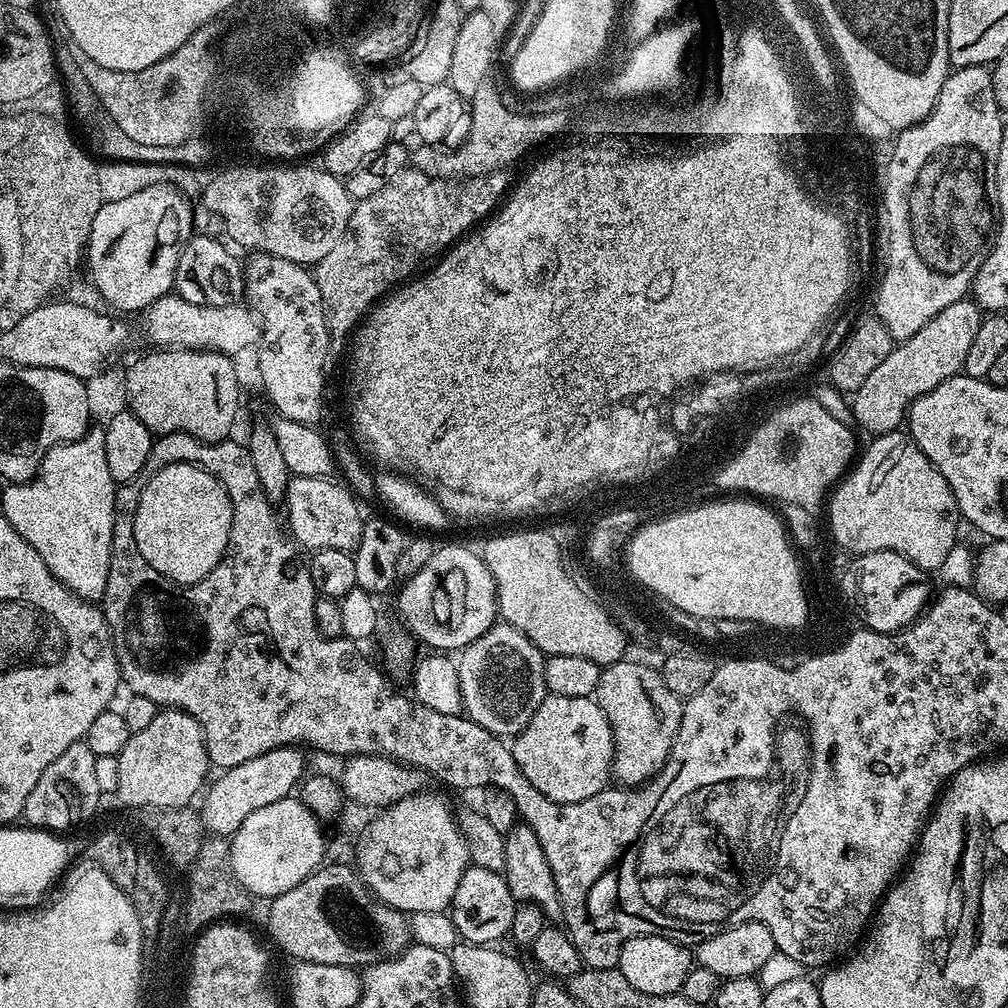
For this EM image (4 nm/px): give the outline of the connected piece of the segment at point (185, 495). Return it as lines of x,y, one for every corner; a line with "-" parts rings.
176,461
174,463
165,464
160,469
153,471
148,482
140,488
140,496
136,500
136,506
132,510
132,533
134,534
135,545
138,546
138,554
142,555
147,565
154,565
161,568
163,577
171,580
174,584
183,586
196,584
201,581
218,564
224,556
225,550
228,548
230,530
233,528
233,504
229,498
228,489
224,488
219,479
204,468
191,464
188,461

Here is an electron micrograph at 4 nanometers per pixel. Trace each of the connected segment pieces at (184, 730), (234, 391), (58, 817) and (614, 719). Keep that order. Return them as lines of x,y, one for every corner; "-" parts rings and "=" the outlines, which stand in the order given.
164,708
150,726
134,732
120,751
118,790
114,796
125,809
183,808
201,795
209,779
208,768
210,761
200,723
181,708
=
165,348
151,350
140,356
124,372
127,411
134,413
153,434
165,436
171,432
185,432
207,444
217,444
233,435
236,411
240,408
240,376
231,355
206,352
198,348
=
86,742
69,746
46,770
42,770
42,778
30,790
30,798
26,798
22,820
32,829
45,829
51,833
63,833
63,828
72,828
92,815
97,815
96,807
102,800
102,793
98,790
98,781
94,771
97,756
=
621,658
601,667
594,699
610,722
614,742
612,776
615,783
639,786
651,780
666,762
682,722
684,706
681,697
666,686
664,673
659,667
651,668
648,664
628,659

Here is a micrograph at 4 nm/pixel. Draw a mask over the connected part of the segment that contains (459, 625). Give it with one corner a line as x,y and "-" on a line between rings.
460,544
437,547
430,562
426,562
422,570
407,577
399,588
400,597
396,600
396,608
404,619
403,627
421,645
429,644
432,647
429,649
463,650
497,623
494,578
479,551
472,549
471,552

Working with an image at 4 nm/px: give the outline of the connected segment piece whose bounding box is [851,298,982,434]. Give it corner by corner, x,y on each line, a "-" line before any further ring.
965,298
946,306
918,334
897,343
890,354
870,373
870,378
851,397
852,416
871,434
897,431
905,423
908,408
934,386
942,386
952,376
961,375
970,342
978,334
982,309
975,299

